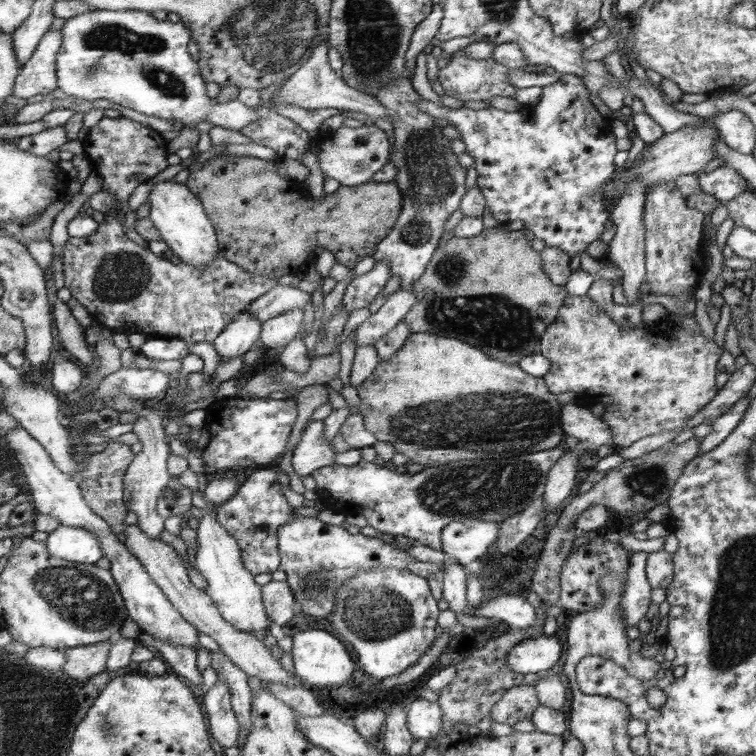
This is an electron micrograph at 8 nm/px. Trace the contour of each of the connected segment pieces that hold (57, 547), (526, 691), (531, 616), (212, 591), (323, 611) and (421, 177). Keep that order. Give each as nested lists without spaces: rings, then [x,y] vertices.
[[[60,524],[45,540],[54,557],[74,563],[96,564],[105,557],[101,541],[85,528]]]
[[[522,683],[508,690],[503,698],[496,702],[490,711],[491,720],[513,726],[520,720],[532,718],[540,704],[541,701],[537,697],[537,690],[534,686]]]
[[[501,592],[471,612],[473,616],[498,618],[512,628],[531,629],[536,622],[536,608],[529,601],[516,594]]]
[[[201,510],[200,513],[199,526],[196,529],[198,550],[194,558],[194,568],[206,578],[205,593],[212,598],[226,622],[240,632],[262,639],[273,623],[266,612],[262,587],[254,580],[254,574],[245,567],[244,554],[238,546],[237,538],[220,522],[216,522],[212,512]]]
[[[295,516],[277,532],[280,541],[281,570],[287,574],[288,586],[295,594],[297,611],[312,618],[328,618],[337,606],[337,591],[351,576],[367,568],[390,567],[409,570],[422,578],[431,574],[438,577],[445,571],[444,563],[418,562],[410,552],[400,550],[380,538],[365,536],[362,533],[350,534],[337,525],[328,525],[318,517]]]
[[[394,77],[381,91],[377,93],[376,98],[381,105],[389,110],[391,114],[391,124],[394,128],[394,147],[390,155],[389,162],[394,165],[395,179],[393,182],[400,185],[401,192],[404,193],[404,207],[397,222],[393,225],[393,230],[381,242],[377,244],[373,252],[373,258],[376,262],[383,260],[389,264],[389,274],[391,276],[400,276],[401,288],[408,288],[412,283],[416,283],[425,272],[430,259],[433,258],[437,248],[436,244],[440,242],[444,234],[444,224],[450,218],[452,212],[461,208],[460,200],[466,192],[466,169],[458,160],[457,155],[452,151],[452,139],[446,138],[442,134],[442,128],[434,125],[434,117],[427,112],[422,112],[417,103],[420,94],[412,87],[406,77]]]

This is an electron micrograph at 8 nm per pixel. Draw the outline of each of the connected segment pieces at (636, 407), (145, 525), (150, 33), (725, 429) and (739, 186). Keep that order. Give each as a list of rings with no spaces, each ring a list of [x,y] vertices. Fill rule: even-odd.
[[[587,294],[584,296],[568,296],[561,307],[557,319],[553,320],[552,324],[549,324],[549,327],[545,330],[545,334],[541,336],[541,353],[545,357],[549,357],[552,361],[550,372],[543,376],[545,383],[549,387],[549,391],[555,395],[562,392],[575,392],[577,395],[586,394],[592,399],[592,404],[600,403],[606,407],[602,420],[604,420],[606,424],[610,426],[610,430],[612,430],[614,449],[632,446],[634,442],[646,438],[646,436],[662,434],[662,432],[665,431],[678,432],[680,427],[684,426],[692,416],[698,415],[704,410],[718,395],[718,392],[720,392],[720,390],[716,388],[716,364],[718,364],[723,350],[722,346],[718,346],[718,344],[714,343],[714,339],[707,338],[702,332],[693,333],[692,331],[678,327],[669,319],[669,316],[666,316],[666,318],[660,321],[656,321],[654,324],[647,323],[643,318],[640,324],[639,327],[634,328],[619,325],[617,321],[606,312],[605,308],[602,308],[597,301],[590,298]],[[653,329],[655,329],[656,336],[659,336],[659,330],[661,330],[661,336],[665,336],[661,340],[661,343],[651,343],[649,341],[647,336],[653,332]]]
[[[126,393],[114,395],[111,400],[106,401],[105,407],[112,408],[118,413],[136,414],[138,420],[132,426],[132,432],[136,434],[138,440],[142,443],[142,451],[135,455],[132,463],[128,465],[126,474],[124,474],[123,486],[125,489],[125,503],[130,512],[138,516],[137,525],[148,538],[161,540],[161,534],[165,531],[165,518],[158,514],[157,505],[162,499],[163,492],[171,480],[168,474],[167,463],[171,456],[170,437],[162,427],[162,418],[165,413],[161,410],[146,408],[143,400],[132,398]]]
[[[94,10],[74,16],[61,29],[64,42],[57,54],[57,88],[66,95],[85,100],[110,100],[146,116],[164,120],[179,120],[184,125],[210,122],[214,126],[238,132],[258,119],[253,108],[238,99],[229,102],[214,102],[206,94],[205,78],[200,76],[198,62],[188,52],[191,29],[181,22],[157,20],[152,13],[139,11]]]
[[[746,396],[736,402],[734,407],[726,410],[726,413],[720,415],[712,424],[712,430],[706,434],[706,437],[701,441],[701,453],[705,454],[717,448],[732,432],[738,427],[740,420],[746,416],[746,409],[750,408],[750,401]]]
[[[722,165],[711,172],[697,174],[701,190],[717,197],[719,201],[736,199],[741,192],[750,189],[748,181],[735,168]]]

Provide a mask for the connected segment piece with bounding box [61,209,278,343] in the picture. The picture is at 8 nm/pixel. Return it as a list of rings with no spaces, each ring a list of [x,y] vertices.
[[[117,209],[106,212],[104,222],[88,237],[69,237],[61,257],[66,288],[70,288],[71,297],[76,298],[86,308],[97,324],[126,335],[138,332],[154,337],[176,338],[187,343],[213,342],[251,302],[278,284],[276,276],[249,272],[221,255],[201,268],[184,263],[176,264],[165,257],[157,256],[149,248],[126,237],[118,222],[119,213],[122,212]]]

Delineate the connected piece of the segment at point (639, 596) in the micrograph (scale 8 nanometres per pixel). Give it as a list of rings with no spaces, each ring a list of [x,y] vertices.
[[[648,553],[630,554],[629,567],[625,574],[624,598],[621,600],[621,614],[625,617],[627,626],[634,626],[644,618],[650,601],[652,585],[645,573]]]

